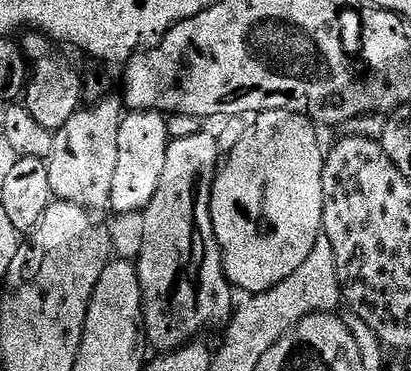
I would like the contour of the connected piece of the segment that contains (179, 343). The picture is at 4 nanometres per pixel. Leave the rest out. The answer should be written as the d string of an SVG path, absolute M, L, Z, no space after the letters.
M211 133L170 141L159 188L139 218L141 251L135 265L141 285L143 334L165 352L180 350L212 322L224 323L235 309L235 290L225 277L211 220L213 179L218 173L219 151Z

